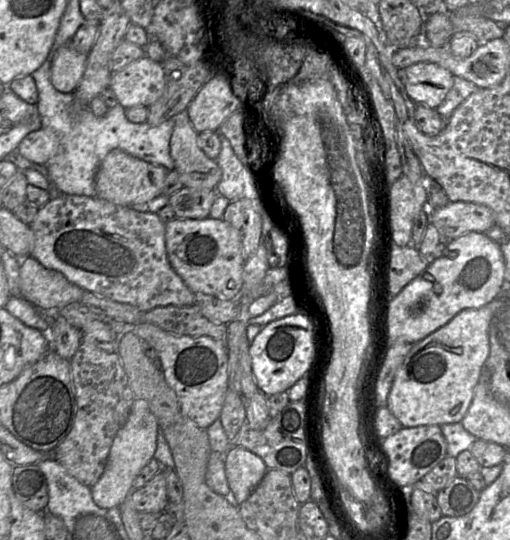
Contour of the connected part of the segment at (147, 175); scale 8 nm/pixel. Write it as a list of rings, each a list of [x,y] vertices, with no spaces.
[[[114,149],[102,160],[95,175],[96,197],[120,206],[146,203],[162,194],[169,170],[136,158],[129,153]]]

